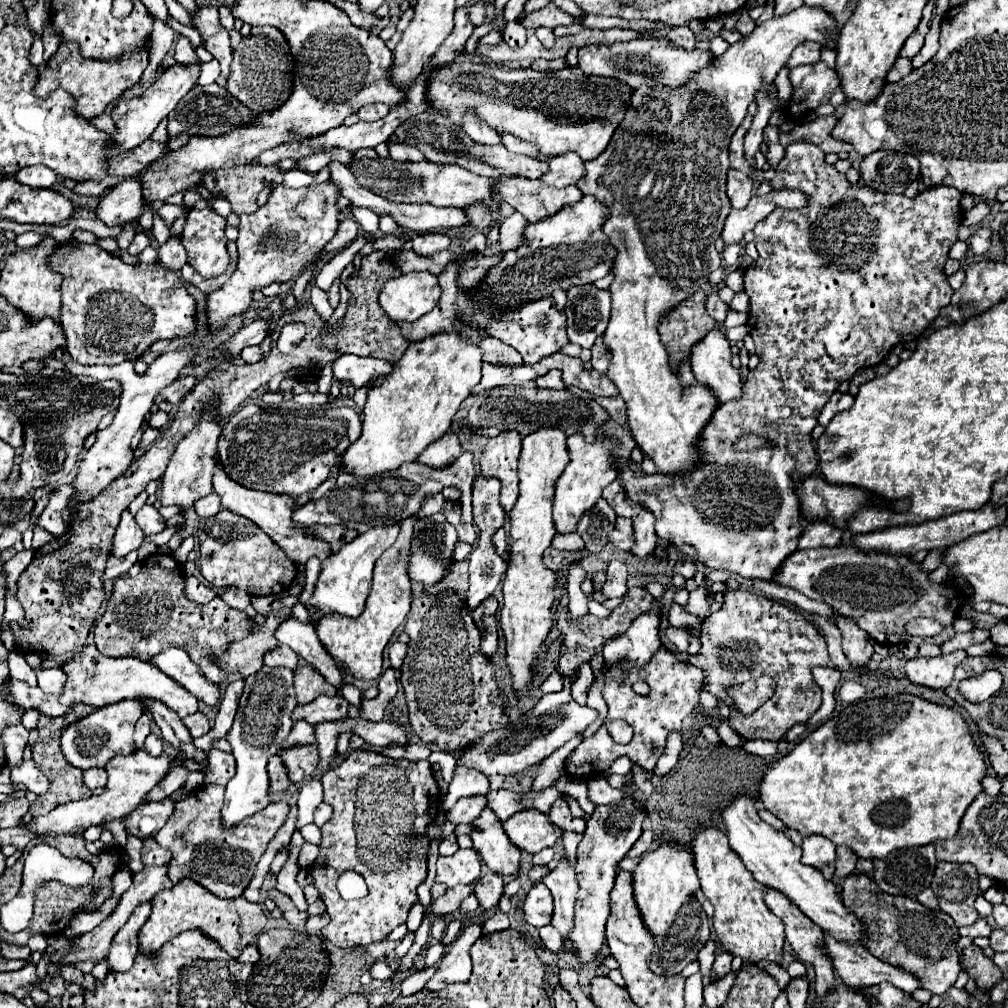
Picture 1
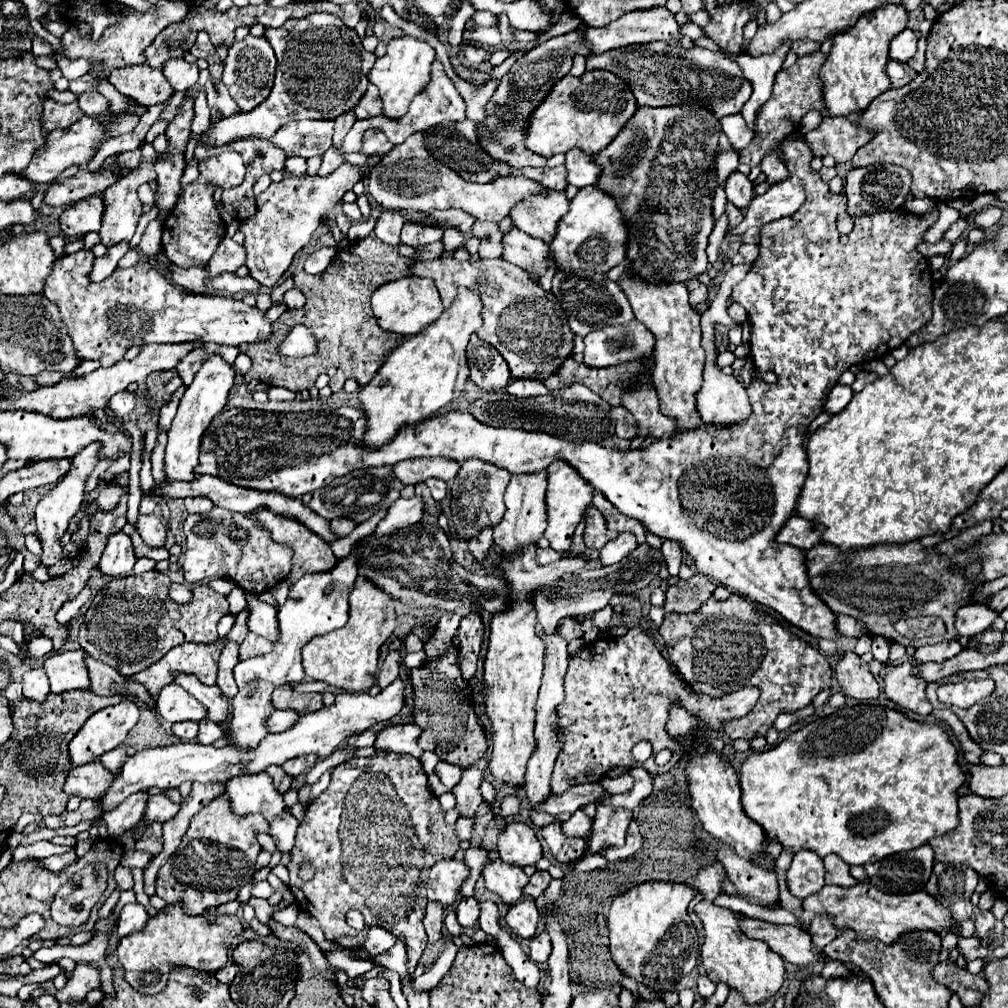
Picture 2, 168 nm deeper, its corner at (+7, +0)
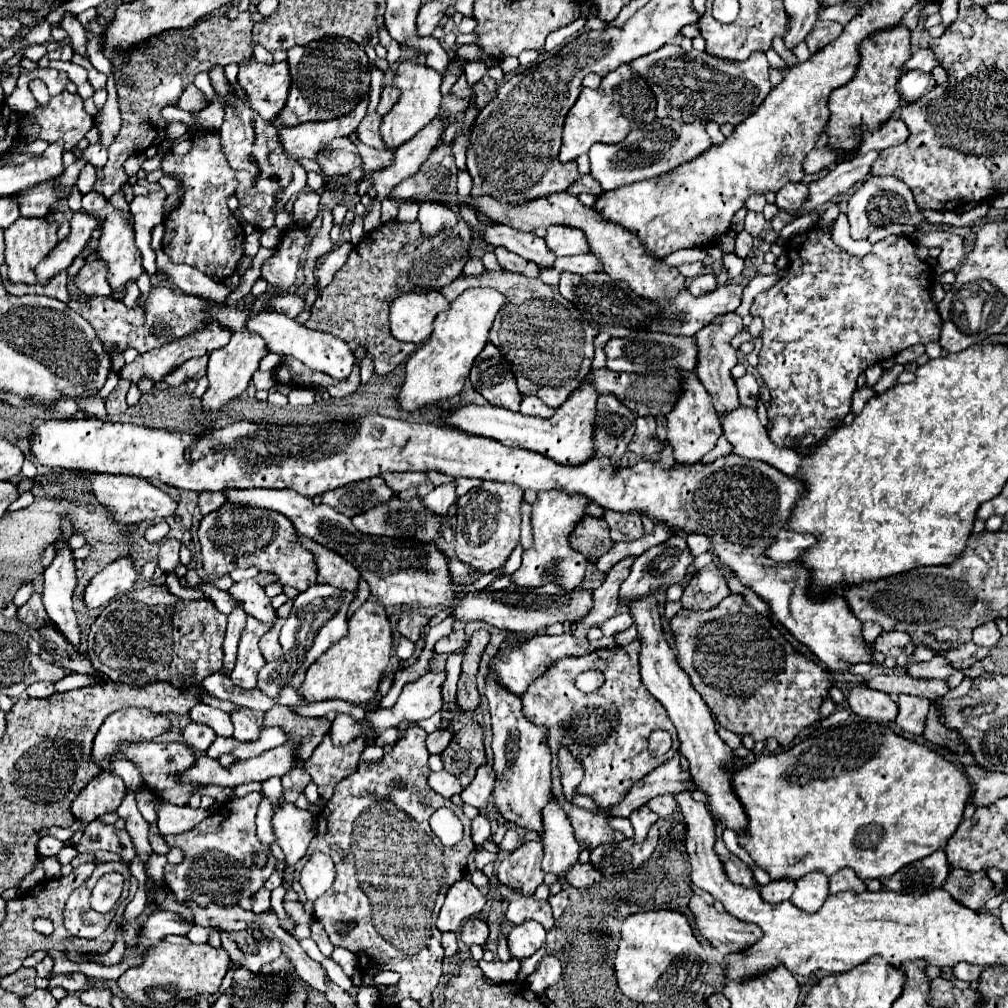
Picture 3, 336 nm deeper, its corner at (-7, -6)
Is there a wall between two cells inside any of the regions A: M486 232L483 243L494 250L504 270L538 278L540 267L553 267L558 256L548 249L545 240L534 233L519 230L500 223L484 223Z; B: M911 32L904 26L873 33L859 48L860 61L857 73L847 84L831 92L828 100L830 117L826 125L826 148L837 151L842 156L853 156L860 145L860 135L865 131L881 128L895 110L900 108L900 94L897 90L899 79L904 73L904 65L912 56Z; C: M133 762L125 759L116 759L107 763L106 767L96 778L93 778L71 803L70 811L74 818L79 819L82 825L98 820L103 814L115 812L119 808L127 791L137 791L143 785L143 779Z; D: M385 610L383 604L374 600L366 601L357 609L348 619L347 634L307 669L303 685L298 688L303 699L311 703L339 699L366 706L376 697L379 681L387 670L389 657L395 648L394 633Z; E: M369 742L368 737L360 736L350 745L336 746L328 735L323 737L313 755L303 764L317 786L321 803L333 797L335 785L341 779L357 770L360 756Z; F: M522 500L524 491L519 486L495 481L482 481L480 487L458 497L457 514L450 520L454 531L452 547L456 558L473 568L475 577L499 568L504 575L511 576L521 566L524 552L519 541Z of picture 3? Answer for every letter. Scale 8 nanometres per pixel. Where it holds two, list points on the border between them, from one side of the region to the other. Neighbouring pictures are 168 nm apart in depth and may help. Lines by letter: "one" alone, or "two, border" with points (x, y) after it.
A: two, border (491, 248), (498, 246), (506, 248), (540, 266)
B: one
C: two, border (105, 767), (123, 781), (124, 787), (127, 790)
D: one
E: one
F: two, border (519, 541), (509, 554), (501, 567)

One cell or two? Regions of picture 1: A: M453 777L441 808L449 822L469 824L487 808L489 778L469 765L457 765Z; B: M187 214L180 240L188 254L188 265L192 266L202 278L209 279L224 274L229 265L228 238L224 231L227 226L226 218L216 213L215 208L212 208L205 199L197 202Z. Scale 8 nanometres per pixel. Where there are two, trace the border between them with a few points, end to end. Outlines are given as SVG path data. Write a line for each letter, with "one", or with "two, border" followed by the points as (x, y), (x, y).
A: two, border (485, 795), (476, 794), (460, 797), (447, 811)
B: one

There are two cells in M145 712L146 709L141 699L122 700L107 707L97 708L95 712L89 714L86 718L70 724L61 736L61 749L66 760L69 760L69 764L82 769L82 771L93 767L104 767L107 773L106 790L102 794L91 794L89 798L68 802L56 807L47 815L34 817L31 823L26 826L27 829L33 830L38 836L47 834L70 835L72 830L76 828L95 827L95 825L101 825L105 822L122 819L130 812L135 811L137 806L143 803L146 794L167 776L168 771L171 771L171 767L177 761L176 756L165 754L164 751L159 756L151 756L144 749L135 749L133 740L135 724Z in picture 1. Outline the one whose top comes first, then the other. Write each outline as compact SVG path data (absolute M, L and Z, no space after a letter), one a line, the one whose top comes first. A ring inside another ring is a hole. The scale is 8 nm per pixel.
M141 699L122 700L97 708L86 718L70 724L61 736L61 749L66 760L69 760L72 766L86 771L88 768L104 767L113 756L134 752L135 724L145 712Z
M135 749L128 755L113 756L104 765L107 783L106 790L102 794L91 794L89 798L56 807L47 815L34 817L26 827L33 830L38 836L47 834L70 835L72 830L76 828L87 829L105 822L122 819L130 812L135 811L140 803L143 803L146 794L167 776L168 771L171 771L171 767L176 761L176 756L165 754L164 751L159 756L151 756L144 749Z

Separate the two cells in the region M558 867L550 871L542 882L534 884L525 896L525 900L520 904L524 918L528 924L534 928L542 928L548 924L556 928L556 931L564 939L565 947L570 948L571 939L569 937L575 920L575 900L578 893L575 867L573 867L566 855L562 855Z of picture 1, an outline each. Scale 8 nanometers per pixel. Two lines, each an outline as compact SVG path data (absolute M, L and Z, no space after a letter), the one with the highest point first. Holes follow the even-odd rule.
M562 855L558 867L550 871L542 883L548 887L553 898L553 914L550 925L564 939L565 947L570 948L569 937L575 920L575 900L578 893L575 867L573 867L566 855Z
M542 882L534 884L520 904L524 918L534 928L542 928L551 922L553 898L548 887Z

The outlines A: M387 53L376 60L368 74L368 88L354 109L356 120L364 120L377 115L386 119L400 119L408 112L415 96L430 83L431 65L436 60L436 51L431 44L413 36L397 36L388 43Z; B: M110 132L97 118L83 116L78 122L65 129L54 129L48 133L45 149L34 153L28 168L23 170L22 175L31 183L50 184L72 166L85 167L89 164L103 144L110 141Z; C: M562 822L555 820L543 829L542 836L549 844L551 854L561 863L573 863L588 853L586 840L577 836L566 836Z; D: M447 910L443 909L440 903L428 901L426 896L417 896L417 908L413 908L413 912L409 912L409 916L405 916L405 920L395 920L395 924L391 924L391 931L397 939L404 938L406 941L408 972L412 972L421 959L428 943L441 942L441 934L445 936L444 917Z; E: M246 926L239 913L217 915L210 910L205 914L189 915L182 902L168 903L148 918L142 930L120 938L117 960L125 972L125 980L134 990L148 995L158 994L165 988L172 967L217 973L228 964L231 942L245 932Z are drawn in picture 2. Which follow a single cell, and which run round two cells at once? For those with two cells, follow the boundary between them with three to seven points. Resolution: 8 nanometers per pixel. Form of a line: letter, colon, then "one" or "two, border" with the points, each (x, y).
A: two, border (368, 83), (370, 82), (377, 89), (381, 101), (382, 114)
B: one
C: one
D: two, border (428, 901), (422, 919), (423, 929), (428, 942)
E: one

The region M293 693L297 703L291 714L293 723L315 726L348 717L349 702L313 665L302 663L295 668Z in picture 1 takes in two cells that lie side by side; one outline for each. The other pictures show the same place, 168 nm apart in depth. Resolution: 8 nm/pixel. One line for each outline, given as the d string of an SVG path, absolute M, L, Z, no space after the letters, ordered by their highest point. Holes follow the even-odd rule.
M300 664L295 668L293 677L293 693L296 696L297 705L305 705L313 702L317 696L336 696L339 692L336 687L326 681L313 665Z
M338 692L336 696L317 696L313 702L296 705L292 710L293 723L308 723L311 726L324 722L334 722L348 717L349 702Z

